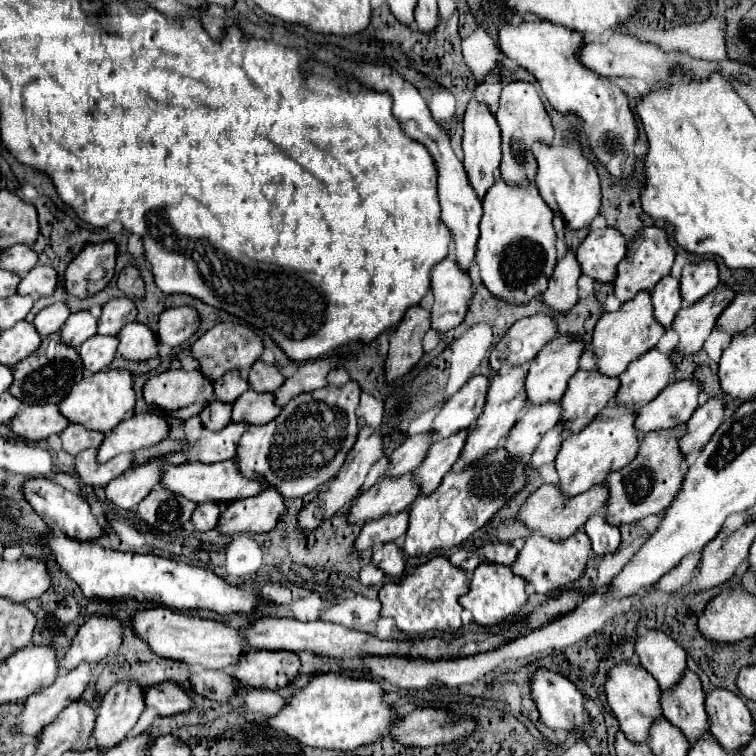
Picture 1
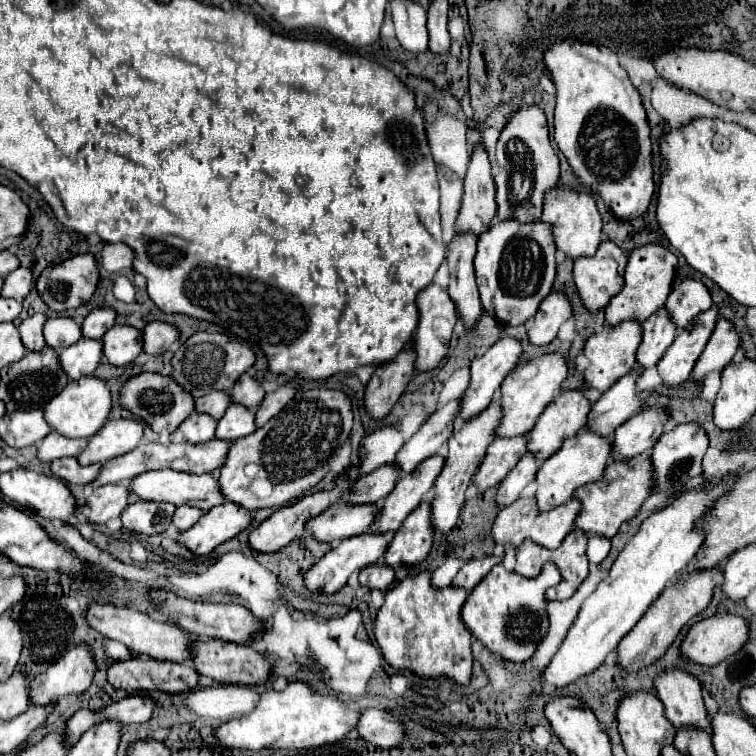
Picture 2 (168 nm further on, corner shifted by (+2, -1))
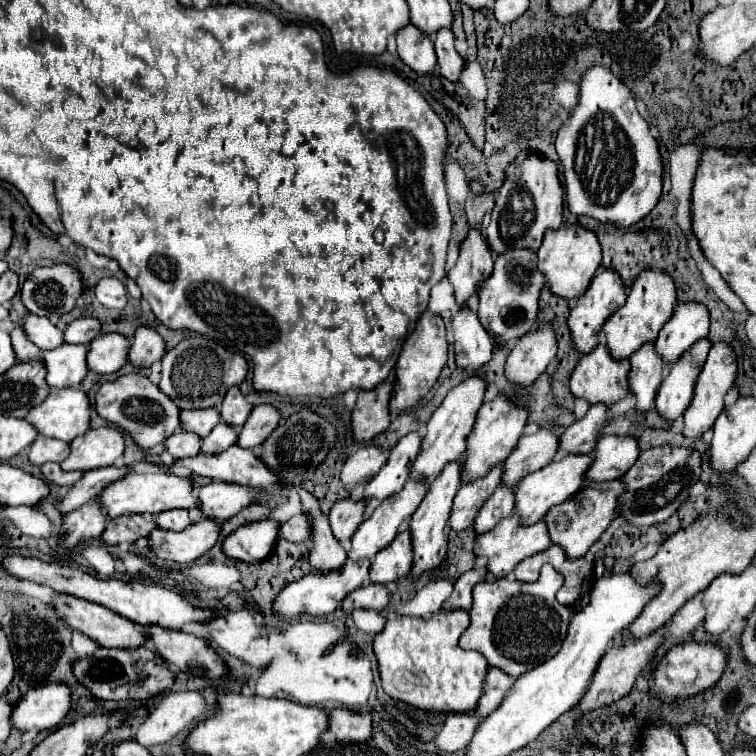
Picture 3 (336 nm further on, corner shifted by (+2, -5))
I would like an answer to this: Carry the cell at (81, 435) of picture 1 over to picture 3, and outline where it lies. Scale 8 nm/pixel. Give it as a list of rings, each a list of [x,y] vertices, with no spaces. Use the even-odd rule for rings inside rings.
[[[38,436],[30,446],[28,460],[36,466],[42,466],[44,462],[62,462],[68,454],[70,454],[70,446],[66,442]]]

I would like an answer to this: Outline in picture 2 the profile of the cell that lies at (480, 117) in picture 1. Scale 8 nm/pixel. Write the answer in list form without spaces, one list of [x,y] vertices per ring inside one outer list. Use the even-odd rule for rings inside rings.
[[[476,144],[470,166],[464,176],[464,196],[460,212],[456,218],[456,232],[474,232],[482,234],[488,230],[492,218],[496,216],[496,186],[492,178],[492,164],[486,148]]]

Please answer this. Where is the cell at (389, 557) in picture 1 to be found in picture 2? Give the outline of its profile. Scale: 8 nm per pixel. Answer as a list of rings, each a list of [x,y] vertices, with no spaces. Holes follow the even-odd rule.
[[[384,564],[366,566],[366,570],[360,570],[358,582],[360,582],[362,586],[368,586],[368,588],[386,590],[386,588],[392,586],[392,582],[394,582],[394,570],[388,568],[388,566],[384,566]]]

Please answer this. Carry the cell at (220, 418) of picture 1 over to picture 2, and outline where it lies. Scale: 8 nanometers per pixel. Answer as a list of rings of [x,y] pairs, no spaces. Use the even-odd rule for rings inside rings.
[[[192,412],[180,424],[180,430],[184,432],[184,438],[188,442],[198,444],[198,442],[206,442],[206,440],[212,440],[214,438],[216,424],[218,424],[218,420],[216,418],[210,418],[210,414],[196,414],[196,412]]]

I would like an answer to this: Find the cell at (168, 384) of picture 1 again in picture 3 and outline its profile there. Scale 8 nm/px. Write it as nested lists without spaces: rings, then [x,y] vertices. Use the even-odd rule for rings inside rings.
[[[128,374],[120,376],[114,382],[104,382],[94,400],[96,412],[106,422],[122,428],[122,432],[130,434],[132,440],[142,448],[148,450],[156,444],[162,444],[174,430],[180,426],[180,410],[166,394],[158,390],[146,376],[142,374]]]

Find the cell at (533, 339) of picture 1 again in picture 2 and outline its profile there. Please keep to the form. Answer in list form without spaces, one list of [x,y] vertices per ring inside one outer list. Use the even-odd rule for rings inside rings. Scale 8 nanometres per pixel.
[[[500,338],[490,350],[472,362],[472,380],[460,408],[460,422],[480,414],[500,388],[502,380],[514,370],[522,356],[522,344],[516,338]]]

